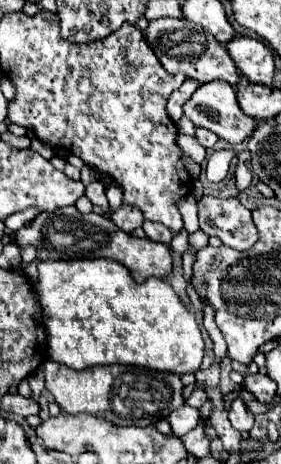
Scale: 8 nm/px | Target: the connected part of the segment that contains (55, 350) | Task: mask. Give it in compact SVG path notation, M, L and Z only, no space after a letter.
M112 259L42 261L38 265L38 301L46 329L50 361L70 369L94 365L132 365L164 373L196 373L202 363L204 341L200 329L168 281L136 283L128 269Z

